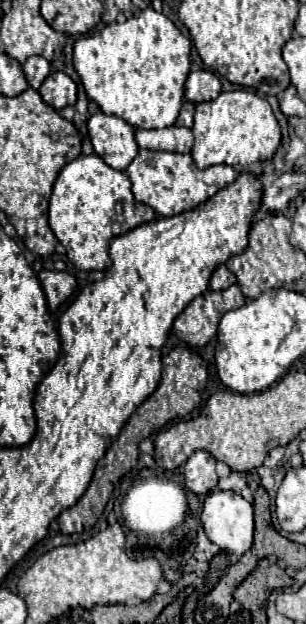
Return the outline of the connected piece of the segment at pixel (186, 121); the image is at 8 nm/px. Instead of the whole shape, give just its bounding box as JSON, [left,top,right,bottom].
[175,101,195,127]

